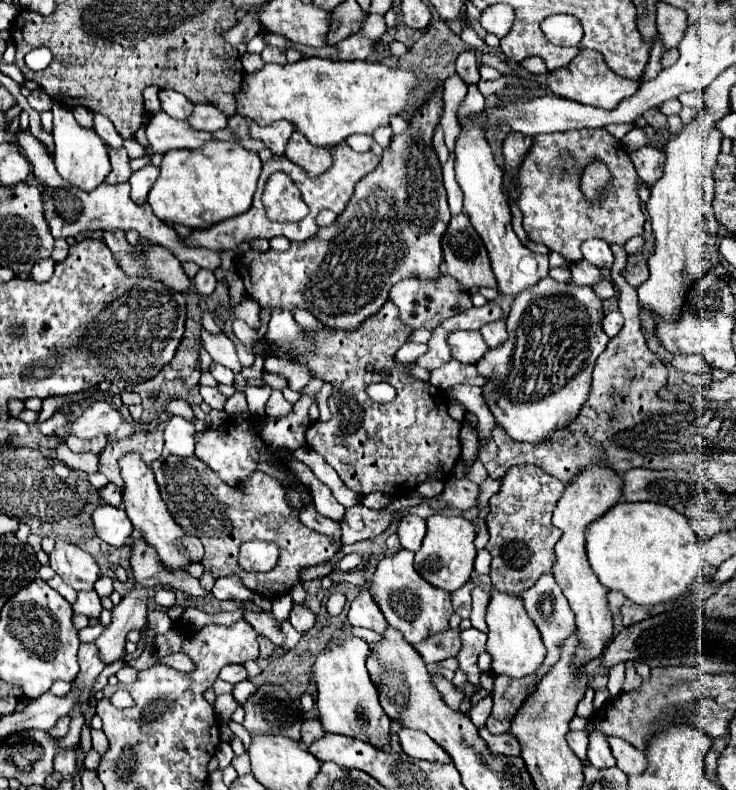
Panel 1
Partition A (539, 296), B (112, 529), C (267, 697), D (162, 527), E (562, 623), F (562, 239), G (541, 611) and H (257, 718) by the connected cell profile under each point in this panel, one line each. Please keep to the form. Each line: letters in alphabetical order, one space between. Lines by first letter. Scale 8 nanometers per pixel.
A
B
C H
D
E G
F

